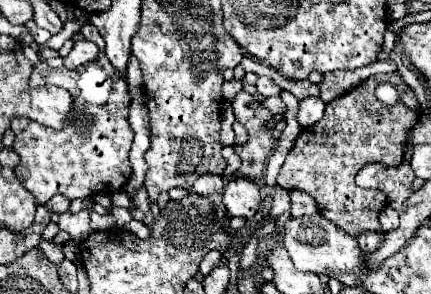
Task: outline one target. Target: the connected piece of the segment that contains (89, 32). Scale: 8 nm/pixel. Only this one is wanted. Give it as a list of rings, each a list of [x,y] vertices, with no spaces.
[[[86,24],[80,31],[85,39],[94,42],[100,49],[104,49],[105,41],[93,25]]]

